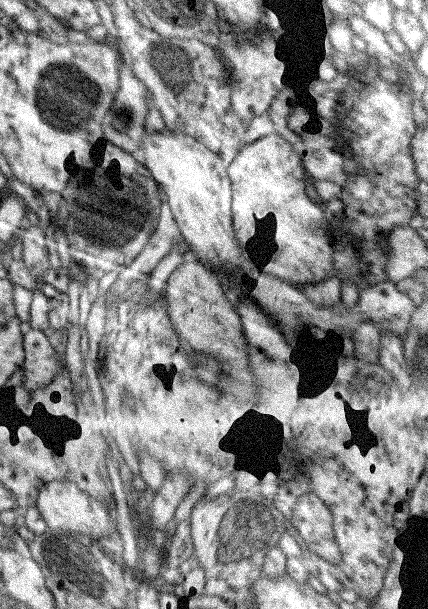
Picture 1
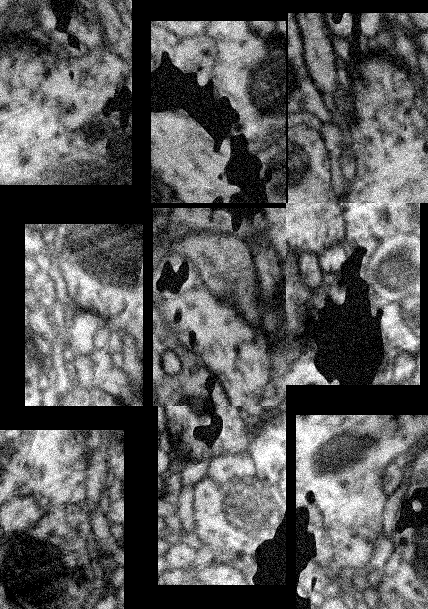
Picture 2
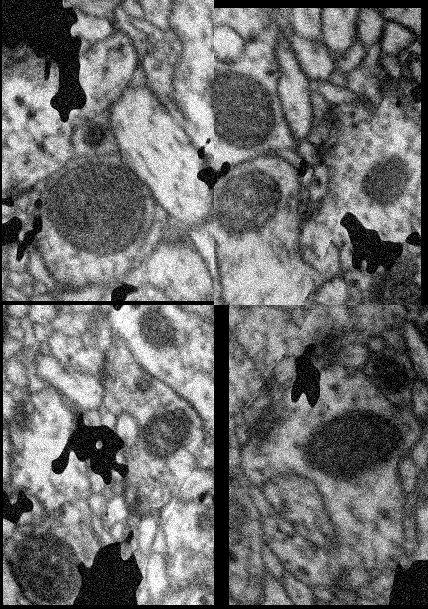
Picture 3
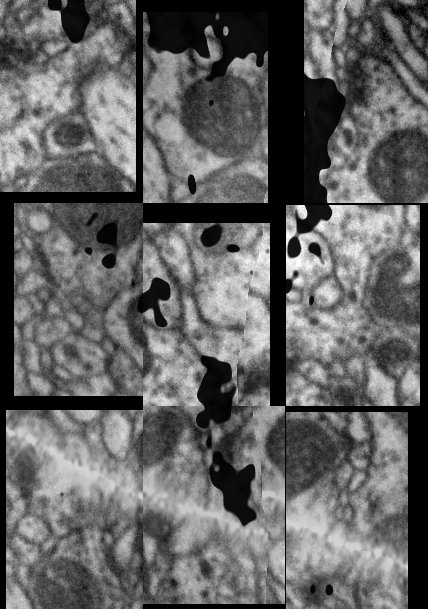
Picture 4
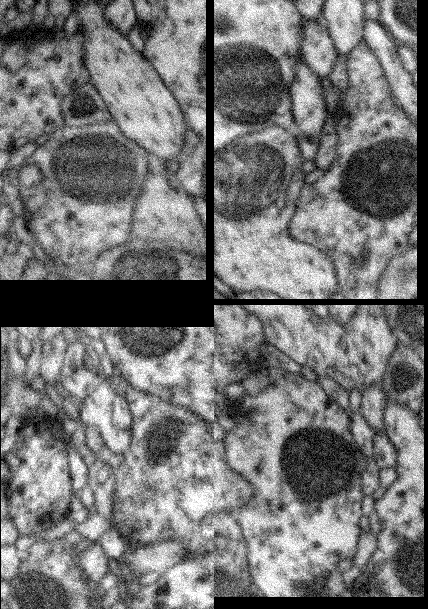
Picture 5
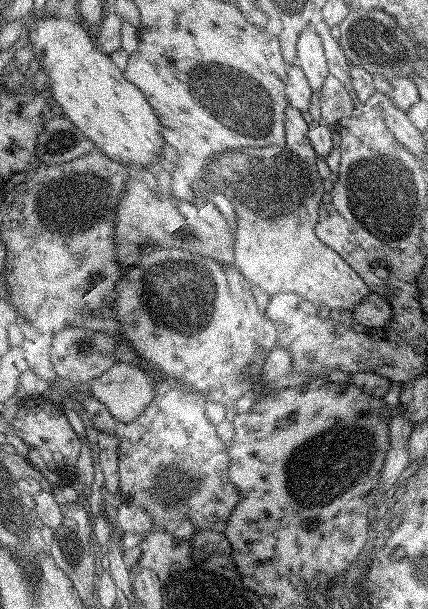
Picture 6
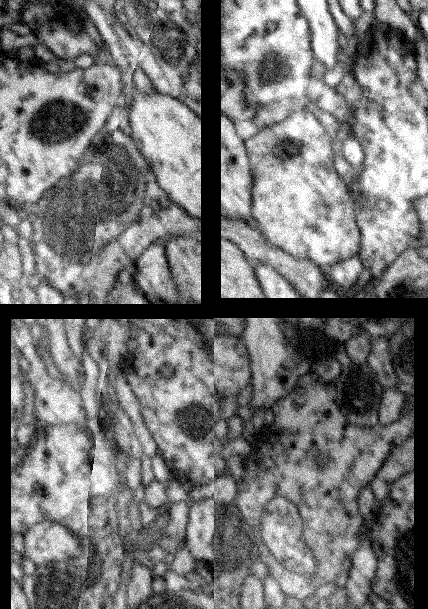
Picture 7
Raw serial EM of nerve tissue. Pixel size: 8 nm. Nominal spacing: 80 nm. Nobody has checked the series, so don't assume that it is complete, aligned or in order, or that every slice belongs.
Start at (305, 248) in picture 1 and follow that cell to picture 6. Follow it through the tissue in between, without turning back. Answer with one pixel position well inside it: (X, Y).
(279, 197)

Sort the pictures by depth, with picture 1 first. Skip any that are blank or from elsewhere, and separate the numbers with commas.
1, 7, 2, 3, 4, 5, 6

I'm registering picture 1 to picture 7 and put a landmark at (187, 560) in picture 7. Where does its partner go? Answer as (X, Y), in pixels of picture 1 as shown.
(190, 575)

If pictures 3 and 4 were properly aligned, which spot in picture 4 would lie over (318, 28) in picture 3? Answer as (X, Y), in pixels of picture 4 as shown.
(331, 15)

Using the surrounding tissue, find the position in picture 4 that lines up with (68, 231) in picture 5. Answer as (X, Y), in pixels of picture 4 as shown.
(80, 277)

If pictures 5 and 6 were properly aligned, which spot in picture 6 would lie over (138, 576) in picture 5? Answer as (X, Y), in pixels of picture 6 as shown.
(131, 535)

